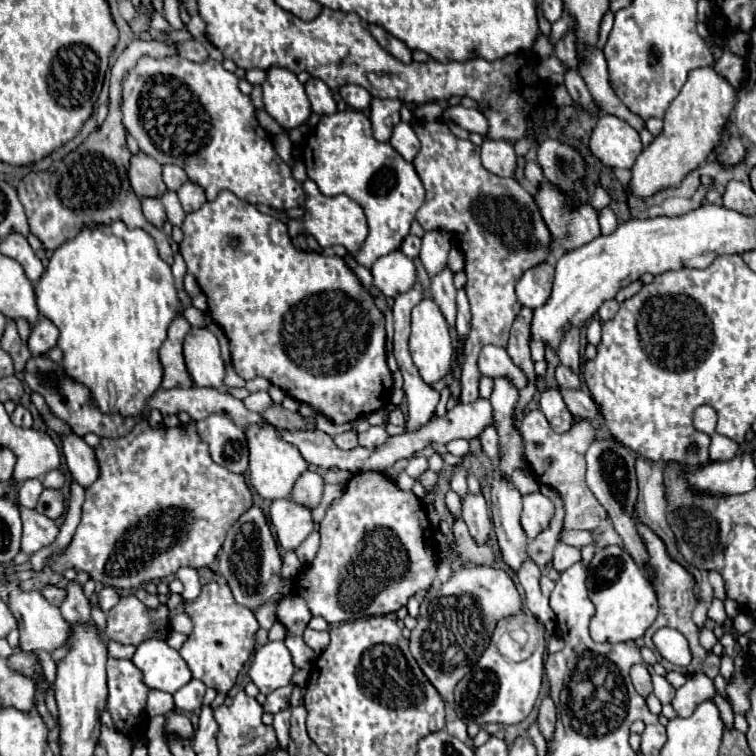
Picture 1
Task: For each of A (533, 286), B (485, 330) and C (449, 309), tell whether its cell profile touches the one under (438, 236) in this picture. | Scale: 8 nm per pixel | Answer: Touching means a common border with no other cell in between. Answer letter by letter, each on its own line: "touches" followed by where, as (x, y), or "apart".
A: apart
B: touches (444, 230)
C: touches (439, 273)

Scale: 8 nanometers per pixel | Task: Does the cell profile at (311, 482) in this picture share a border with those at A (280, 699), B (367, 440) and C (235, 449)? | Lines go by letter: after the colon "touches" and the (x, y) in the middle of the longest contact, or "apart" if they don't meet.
A: apart
B: apart
C: apart

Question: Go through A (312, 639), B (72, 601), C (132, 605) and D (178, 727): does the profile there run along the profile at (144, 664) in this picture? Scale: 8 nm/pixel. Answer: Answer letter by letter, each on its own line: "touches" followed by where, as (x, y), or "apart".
A: apart
B: apart
C: touches (151, 638)
D: apart

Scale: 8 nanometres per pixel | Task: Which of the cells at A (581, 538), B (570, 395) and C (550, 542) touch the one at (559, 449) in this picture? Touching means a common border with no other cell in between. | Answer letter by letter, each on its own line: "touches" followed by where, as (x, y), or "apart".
A: touches (579, 529)
B: touches (584, 419)
C: touches (559, 498)

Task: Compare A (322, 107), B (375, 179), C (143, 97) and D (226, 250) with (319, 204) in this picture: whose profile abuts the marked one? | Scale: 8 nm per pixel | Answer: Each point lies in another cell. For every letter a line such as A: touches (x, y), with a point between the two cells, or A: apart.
A: apart
B: touches (351, 200)
C: touches (304, 194)
D: touches (288, 230)

